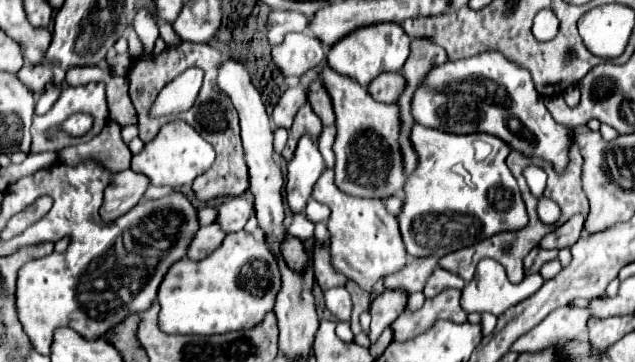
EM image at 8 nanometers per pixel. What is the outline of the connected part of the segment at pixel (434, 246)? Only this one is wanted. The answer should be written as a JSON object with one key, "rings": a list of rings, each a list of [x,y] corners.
{"rings":[[[419,123],[413,125],[409,139],[417,153],[417,167],[407,177],[407,183],[403,187],[405,203],[401,207],[397,221],[405,249],[411,257],[429,257],[429,255],[443,257],[447,253],[459,251],[461,247],[475,245],[499,231],[517,231],[527,223],[527,211],[517,181],[511,175],[509,167],[505,165],[505,157],[511,151],[507,143],[501,143],[501,139],[485,133],[458,135],[427,129],[421,127]]]}

